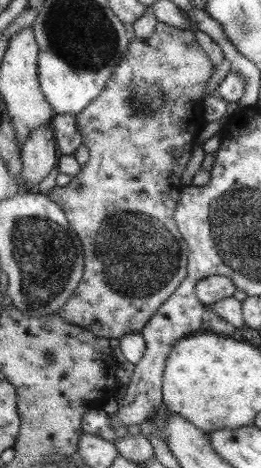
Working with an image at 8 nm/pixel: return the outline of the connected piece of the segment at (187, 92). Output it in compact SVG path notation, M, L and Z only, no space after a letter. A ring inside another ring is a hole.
M158 22L153 32L147 39L133 39L125 50L124 57L117 63L116 69L107 81L107 85L101 90L99 97L93 99L85 106L83 111L74 115L75 125L79 130L82 144L88 149L88 160L80 166L79 174L63 187L56 184L49 189L48 198L60 206L61 211L76 232L82 245L84 266L82 278L76 290L69 296L67 302L55 314L61 316L69 323L77 324L92 332L93 335L105 339L119 339L125 334L139 333L148 323L148 319L159 309L160 305L175 293L176 289L188 277L189 246L180 230L176 227L175 213L177 202L180 201L181 191L185 185L185 167L193 163L193 147L197 147L197 139L201 139L201 129L205 127L203 119L203 101L205 101L205 87L209 87L209 79L213 79L214 67L204 50L197 44L194 33L189 30L181 30L168 24Z

